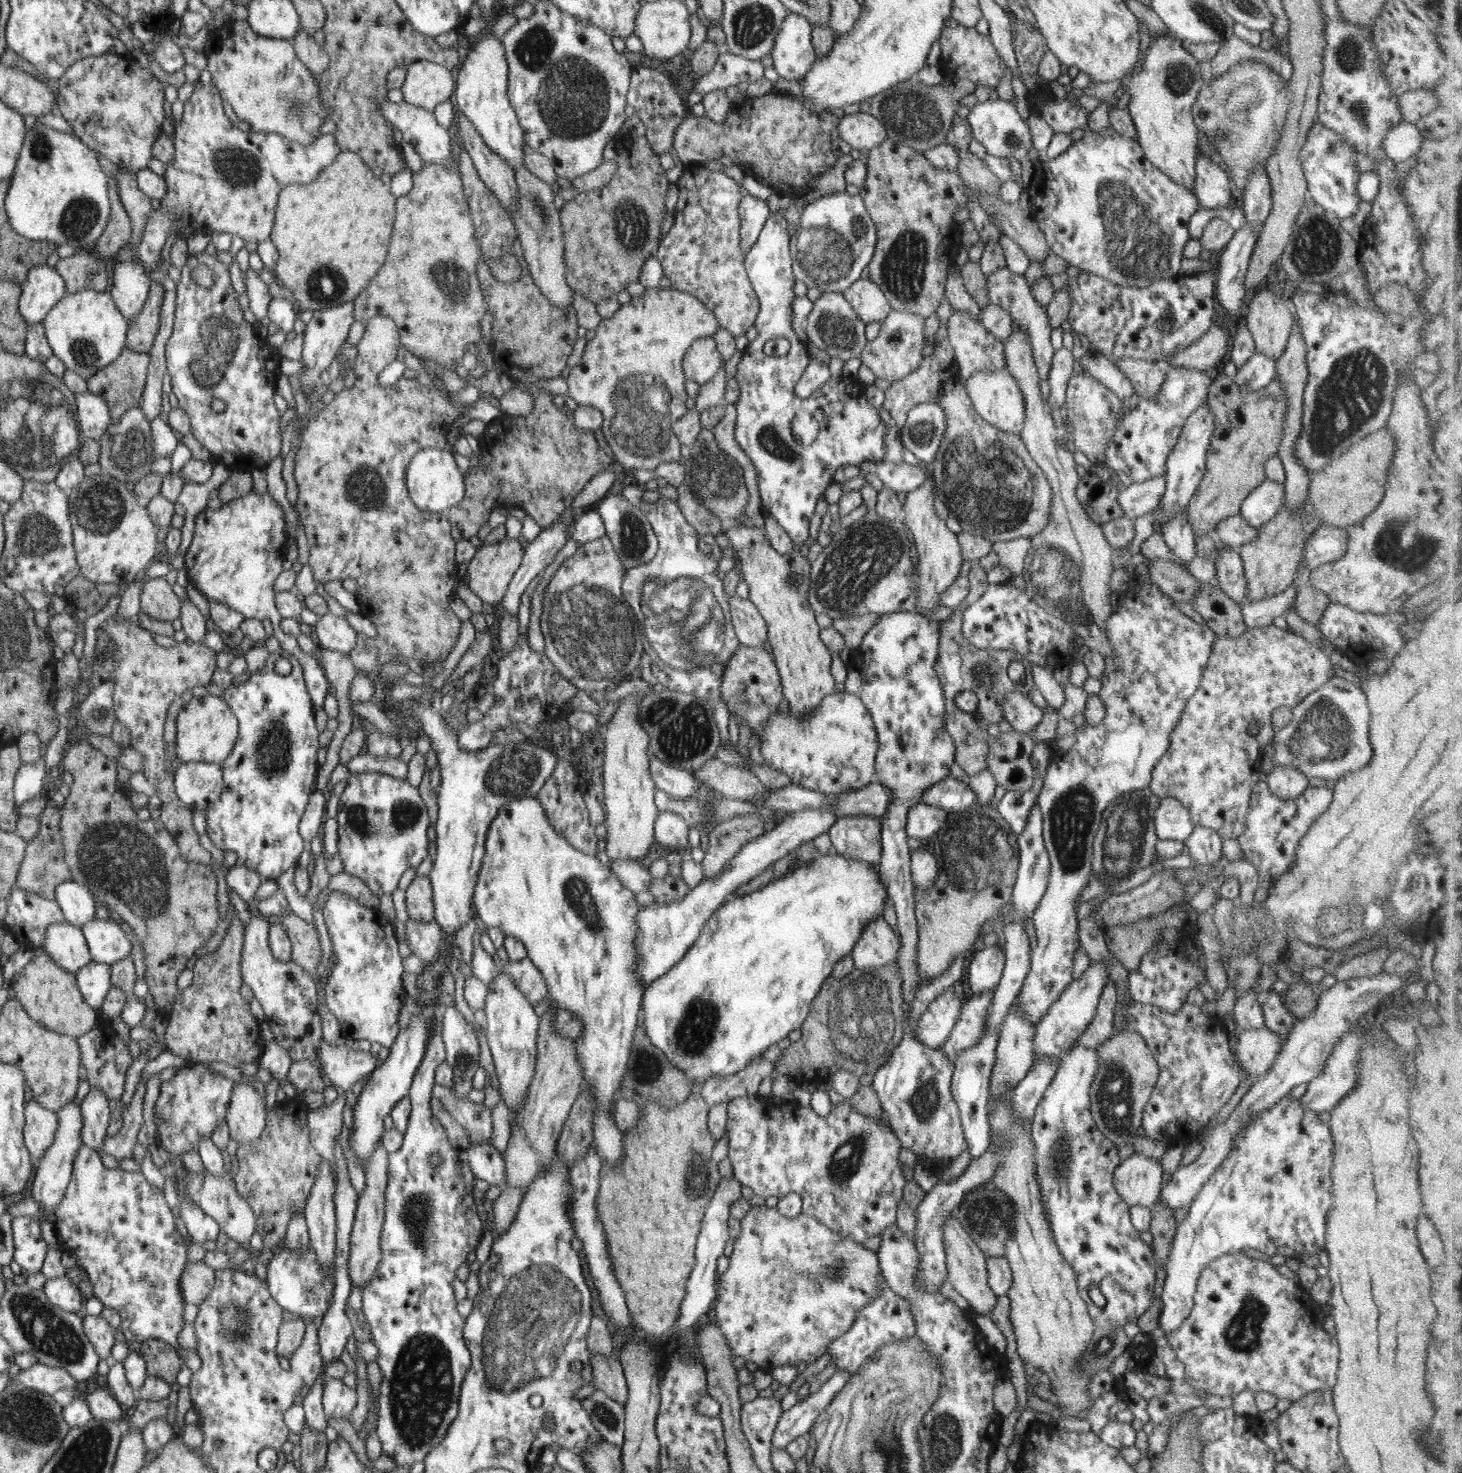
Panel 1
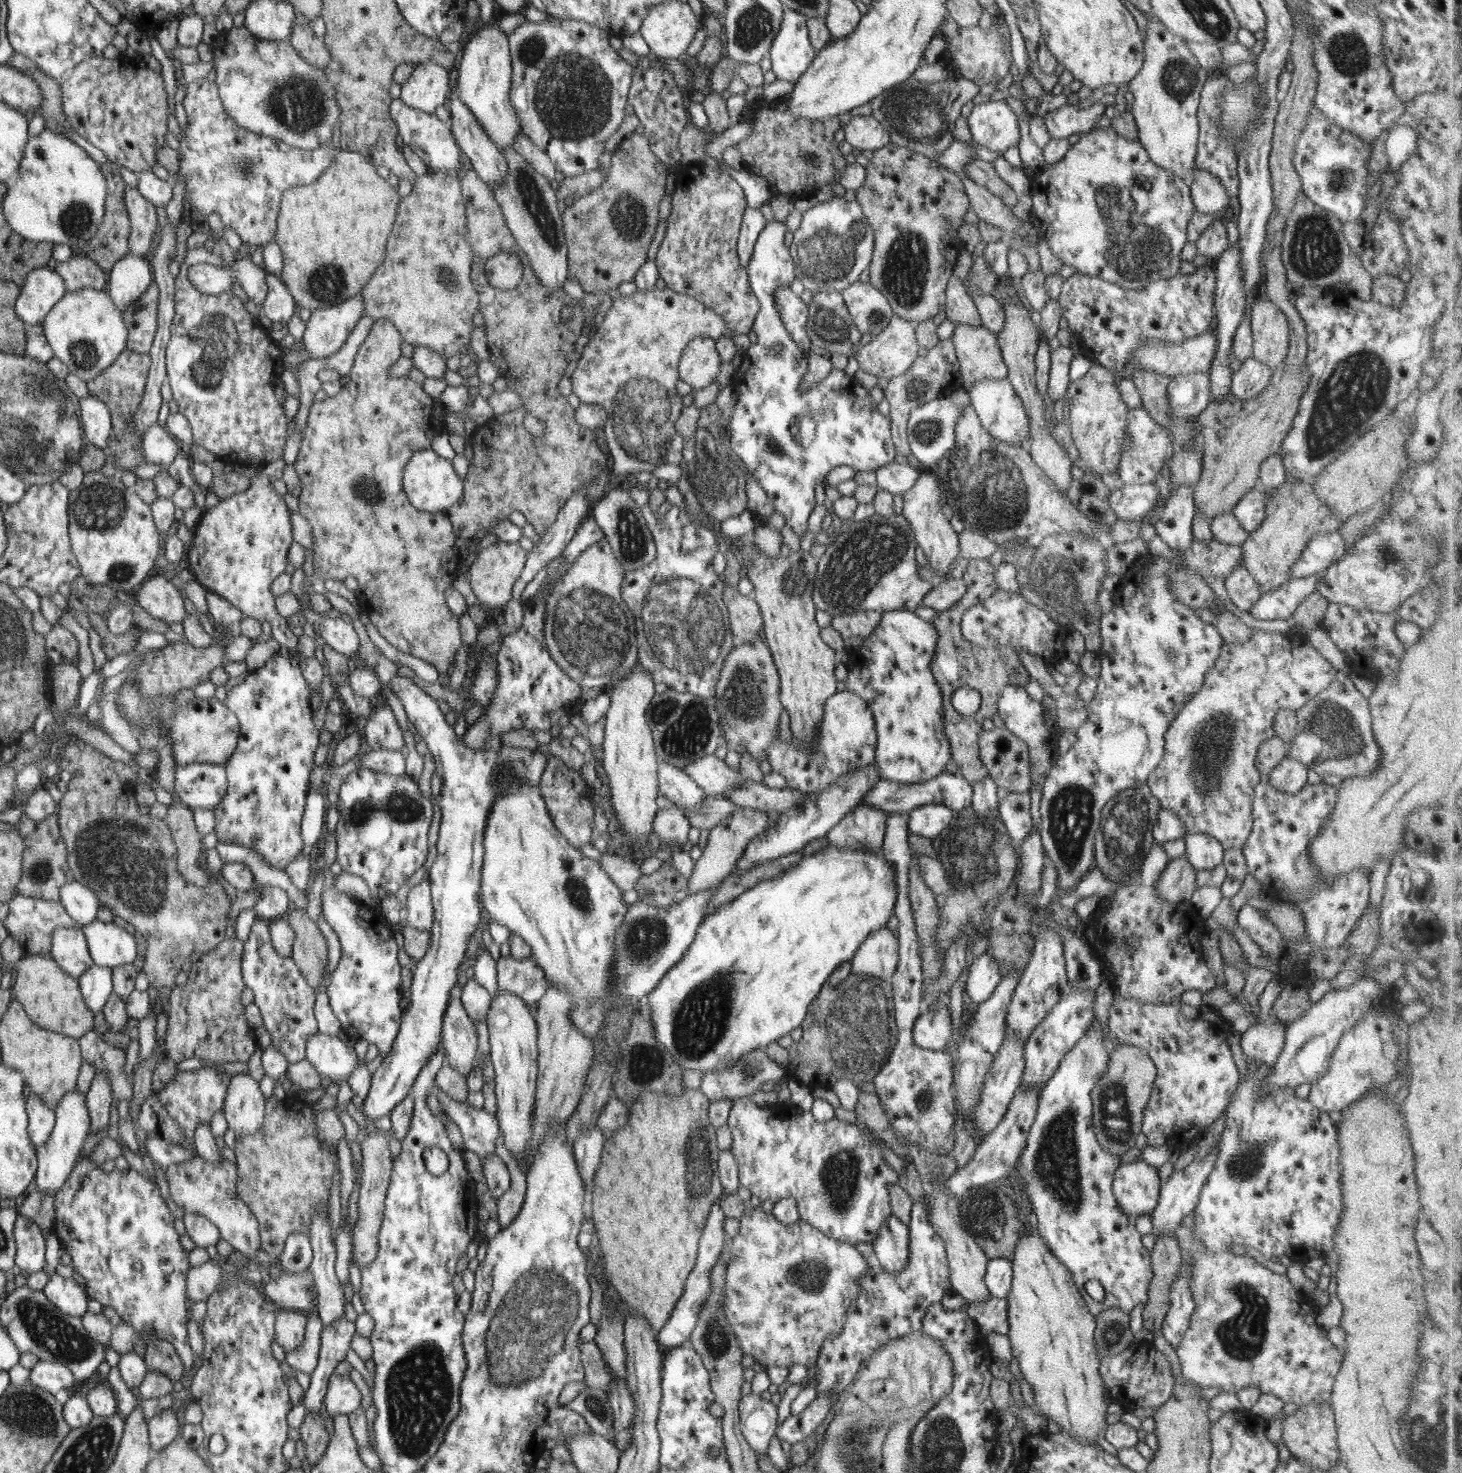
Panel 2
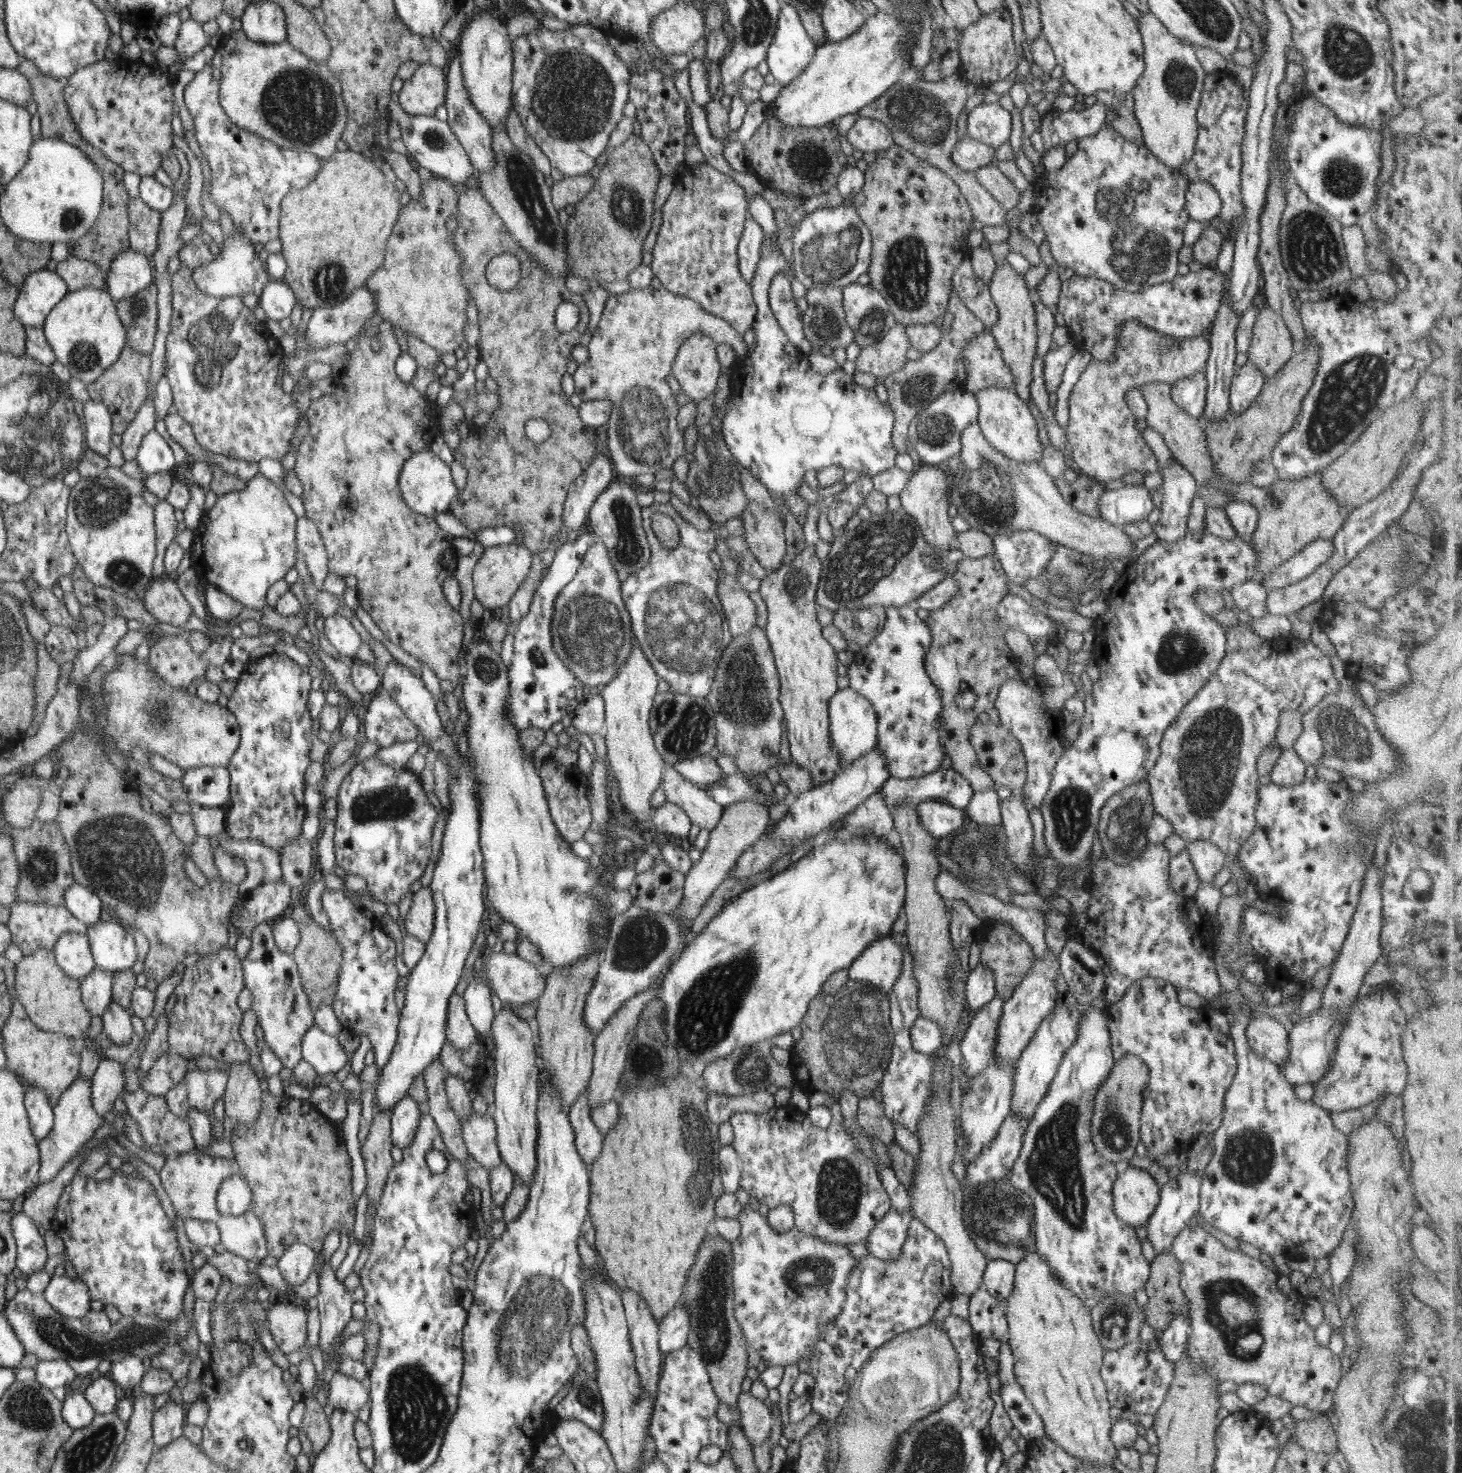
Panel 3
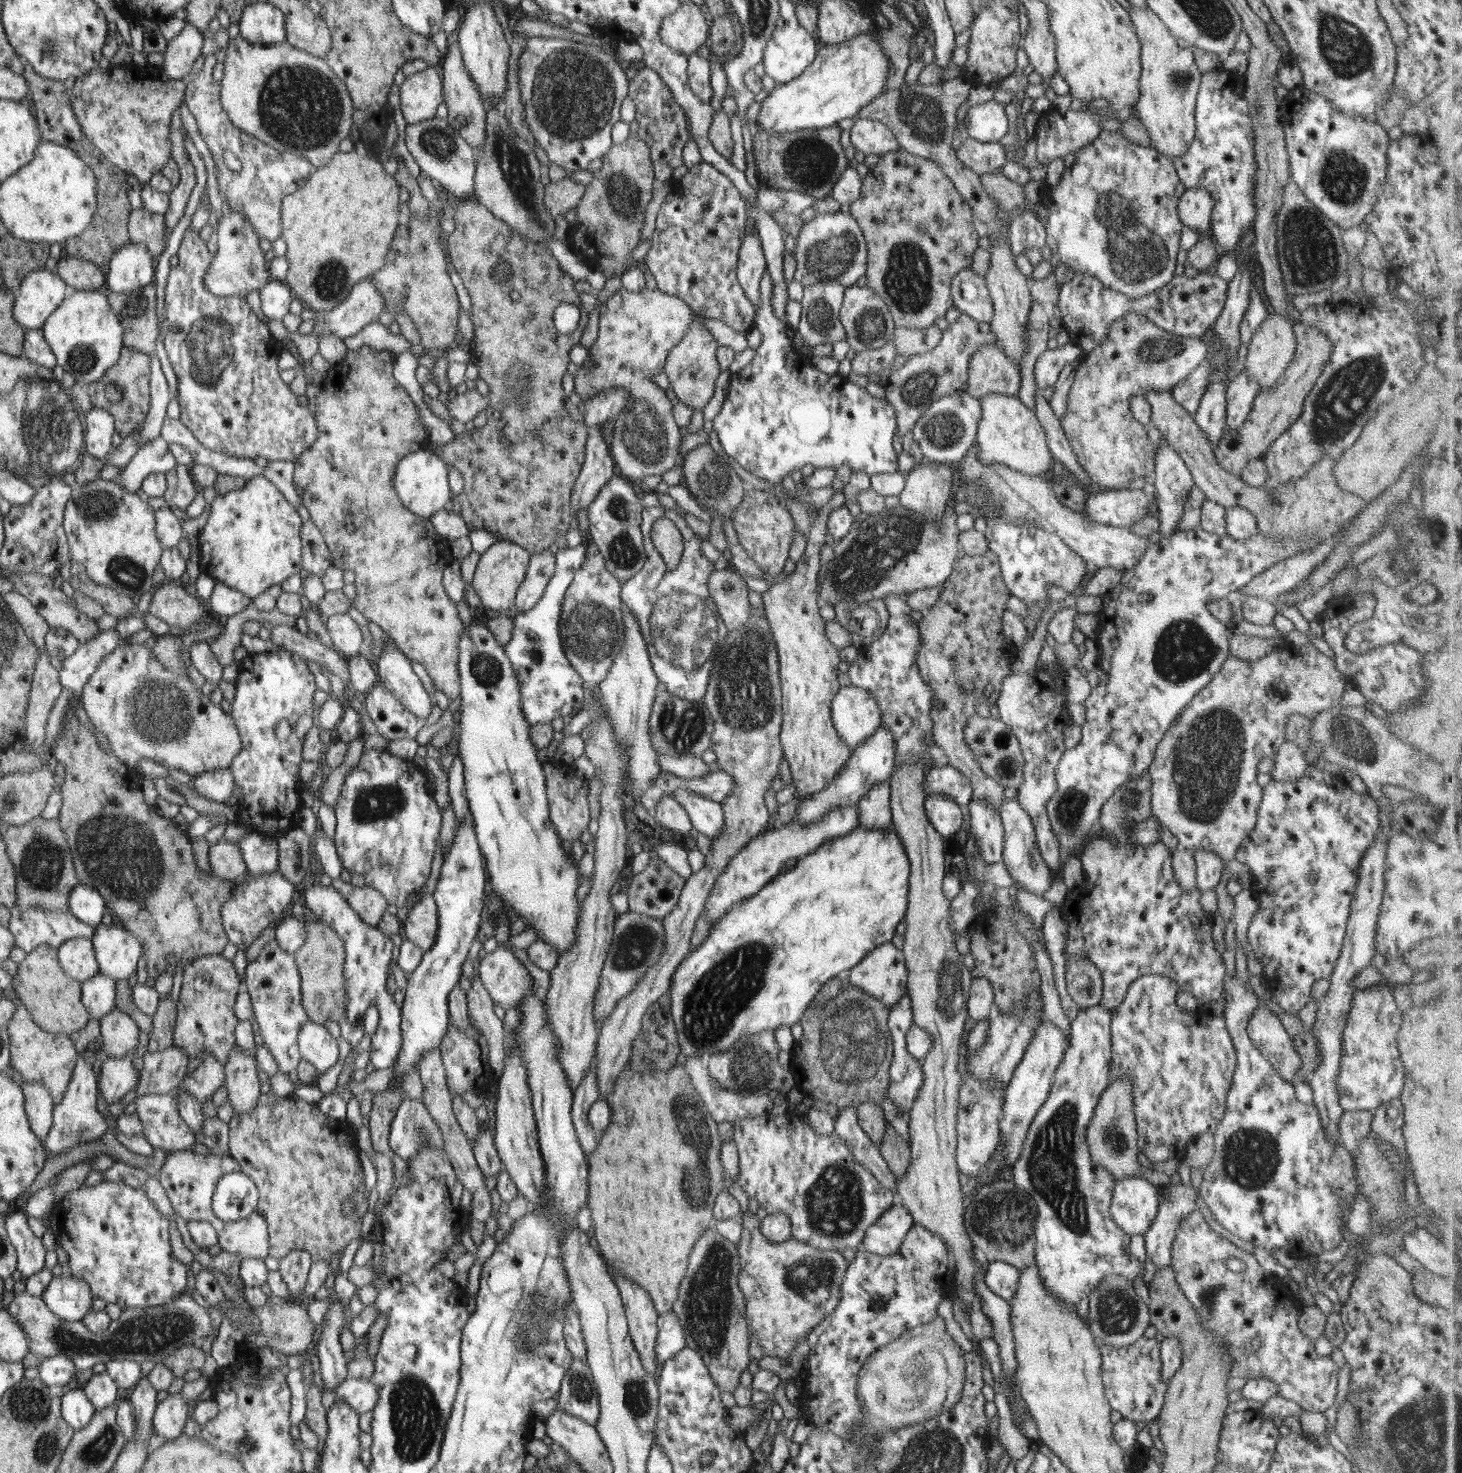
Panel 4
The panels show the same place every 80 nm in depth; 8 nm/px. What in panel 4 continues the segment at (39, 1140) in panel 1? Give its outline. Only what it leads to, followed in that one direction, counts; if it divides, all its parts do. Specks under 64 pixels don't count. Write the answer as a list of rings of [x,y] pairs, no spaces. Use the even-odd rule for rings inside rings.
[[[24,1080],[24,1096],[27,1096],[27,1117],[36,1136],[46,1138],[53,1126],[54,1101],[52,1095],[40,1083]]]

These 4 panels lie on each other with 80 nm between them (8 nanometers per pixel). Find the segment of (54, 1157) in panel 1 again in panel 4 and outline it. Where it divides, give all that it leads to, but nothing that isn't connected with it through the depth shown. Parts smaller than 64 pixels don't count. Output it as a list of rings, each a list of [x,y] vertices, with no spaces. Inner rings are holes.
[[[84,1052],[80,1053],[74,1072],[74,1078],[64,1093],[63,1099],[53,1108],[53,1126],[45,1138],[45,1146],[47,1146],[48,1154],[60,1154],[76,1144],[84,1143],[98,1139],[101,1135],[110,1131],[107,1120],[98,1111],[96,1102],[98,1098],[96,1093],[99,1088],[99,1081],[96,1080],[96,1072],[92,1069],[92,1065],[84,1059]]]

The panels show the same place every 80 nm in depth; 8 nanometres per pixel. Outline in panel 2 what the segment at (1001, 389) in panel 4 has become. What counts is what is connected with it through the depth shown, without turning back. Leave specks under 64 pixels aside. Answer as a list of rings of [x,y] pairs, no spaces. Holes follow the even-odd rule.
[[[955,325],[951,341],[960,364],[962,387],[972,388],[976,382],[1007,378],[998,337],[984,326]]]

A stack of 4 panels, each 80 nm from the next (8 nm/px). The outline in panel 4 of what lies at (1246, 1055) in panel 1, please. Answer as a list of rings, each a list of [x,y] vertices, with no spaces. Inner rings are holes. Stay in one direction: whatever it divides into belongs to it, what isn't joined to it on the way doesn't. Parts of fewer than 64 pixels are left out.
[[[1256,1007],[1249,1023],[1247,1033],[1256,1048],[1265,1056],[1284,1080],[1294,1084],[1301,1058],[1293,1045],[1293,1039],[1273,1011]]]

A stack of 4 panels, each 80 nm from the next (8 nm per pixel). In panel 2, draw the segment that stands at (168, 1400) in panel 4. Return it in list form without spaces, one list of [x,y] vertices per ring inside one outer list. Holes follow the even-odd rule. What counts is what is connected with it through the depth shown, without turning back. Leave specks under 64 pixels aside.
[[[172,1408],[159,1412],[147,1420],[147,1425],[149,1443],[153,1452],[166,1449],[178,1436],[178,1430],[181,1428],[176,1417],[176,1411],[173,1411]]]

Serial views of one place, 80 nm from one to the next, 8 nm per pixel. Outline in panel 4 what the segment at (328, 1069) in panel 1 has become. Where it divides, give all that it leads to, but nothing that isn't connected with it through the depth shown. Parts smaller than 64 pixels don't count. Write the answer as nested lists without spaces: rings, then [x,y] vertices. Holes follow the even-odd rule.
[[[305,1023],[299,1035],[299,1052],[302,1060],[314,1066],[317,1072],[326,1072],[338,1062],[338,1043],[321,1024]]]

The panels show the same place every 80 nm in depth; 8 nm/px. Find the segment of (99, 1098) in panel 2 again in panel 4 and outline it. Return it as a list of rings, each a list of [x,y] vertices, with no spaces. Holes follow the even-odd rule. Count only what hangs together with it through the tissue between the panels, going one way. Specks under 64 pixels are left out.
[[[132,1056],[104,1060],[100,1069],[99,1089],[106,1104],[114,1104],[137,1087],[139,1077],[132,1065]]]

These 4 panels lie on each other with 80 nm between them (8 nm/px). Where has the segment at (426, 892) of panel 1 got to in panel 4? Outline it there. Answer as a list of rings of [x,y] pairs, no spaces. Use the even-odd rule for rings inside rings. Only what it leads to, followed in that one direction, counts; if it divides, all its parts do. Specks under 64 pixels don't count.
[[[424,893],[403,922],[404,934],[414,944],[420,946],[424,954],[433,947],[438,938],[439,906],[430,893]]]

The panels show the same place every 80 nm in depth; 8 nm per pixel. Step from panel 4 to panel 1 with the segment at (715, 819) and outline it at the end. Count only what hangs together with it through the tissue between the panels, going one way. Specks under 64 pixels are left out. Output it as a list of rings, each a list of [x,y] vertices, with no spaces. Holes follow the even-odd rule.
[[[650,754],[649,769],[658,790],[679,799],[688,799],[697,791],[698,781],[690,771],[676,768]]]

